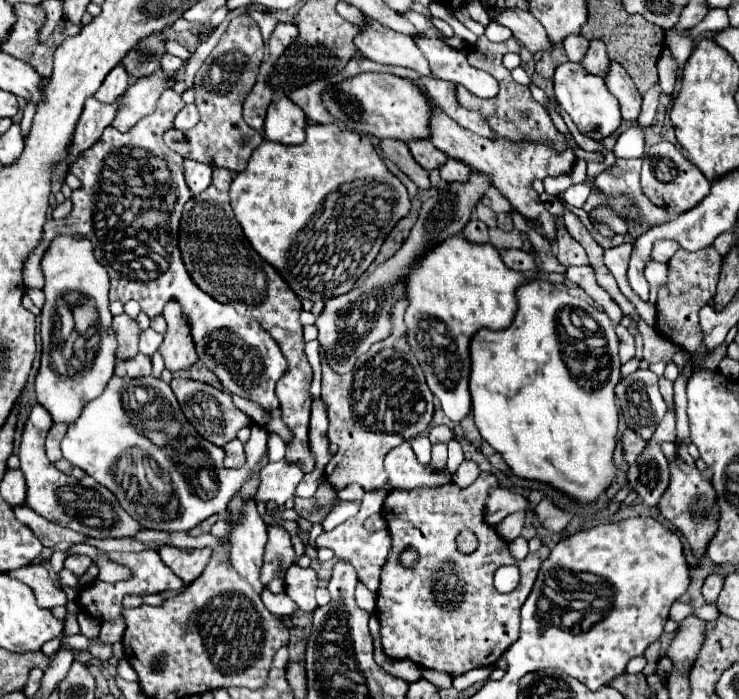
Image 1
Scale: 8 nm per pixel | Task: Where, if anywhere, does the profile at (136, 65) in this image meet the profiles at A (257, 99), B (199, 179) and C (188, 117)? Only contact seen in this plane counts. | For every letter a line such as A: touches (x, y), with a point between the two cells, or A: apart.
A: apart
B: apart
C: apart

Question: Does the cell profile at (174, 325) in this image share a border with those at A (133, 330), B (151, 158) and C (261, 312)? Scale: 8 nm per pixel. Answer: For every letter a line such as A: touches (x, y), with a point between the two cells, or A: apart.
A: apart
B: touches (187, 323)
C: apart

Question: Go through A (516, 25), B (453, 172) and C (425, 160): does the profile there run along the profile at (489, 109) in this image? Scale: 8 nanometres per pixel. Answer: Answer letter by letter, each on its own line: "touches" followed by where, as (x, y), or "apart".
A: touches (517, 40)
B: apart
C: apart

